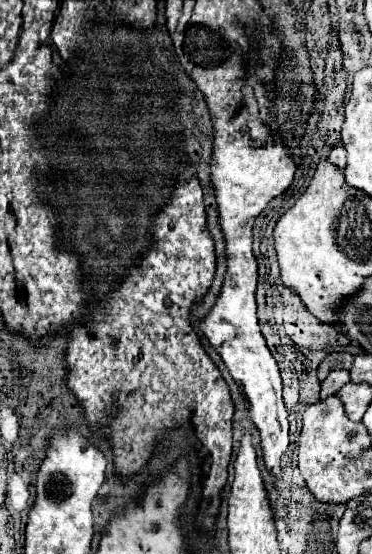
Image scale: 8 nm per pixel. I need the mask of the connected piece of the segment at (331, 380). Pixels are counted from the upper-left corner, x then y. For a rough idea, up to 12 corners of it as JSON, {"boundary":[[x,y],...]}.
{"boundary":[[331,370],[321,382],[321,400],[337,394],[351,378],[347,370]]}

